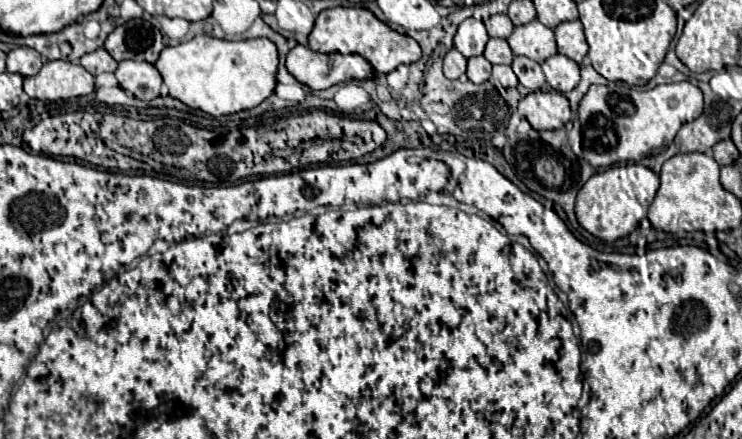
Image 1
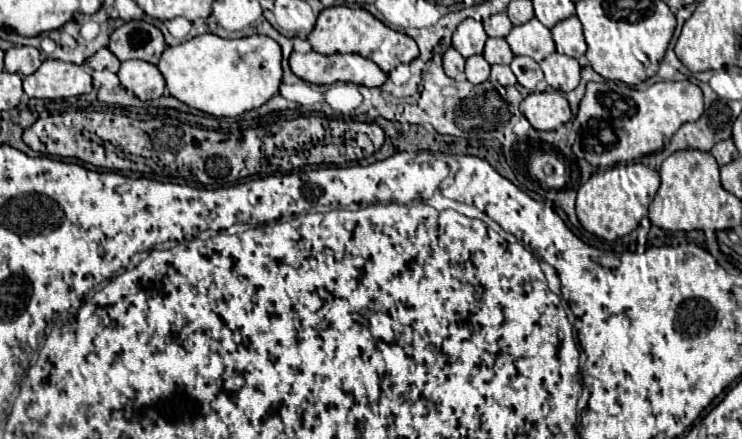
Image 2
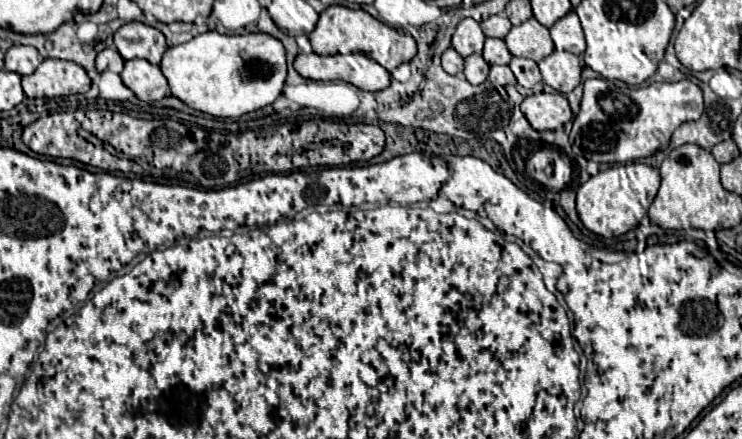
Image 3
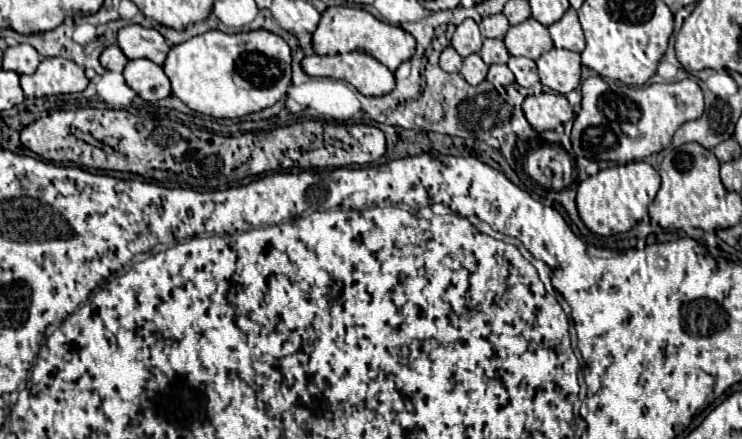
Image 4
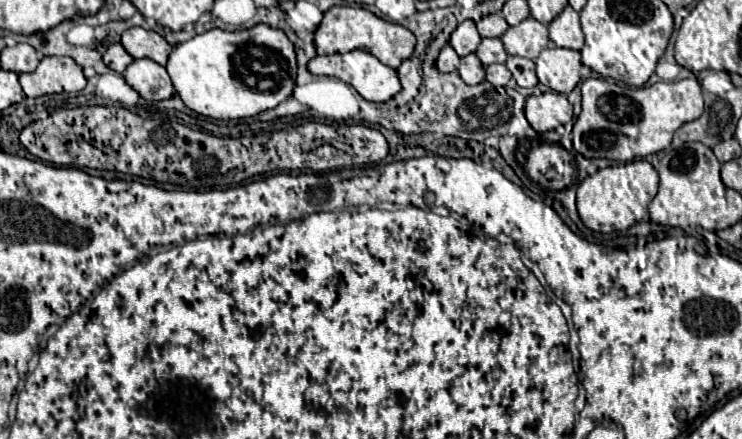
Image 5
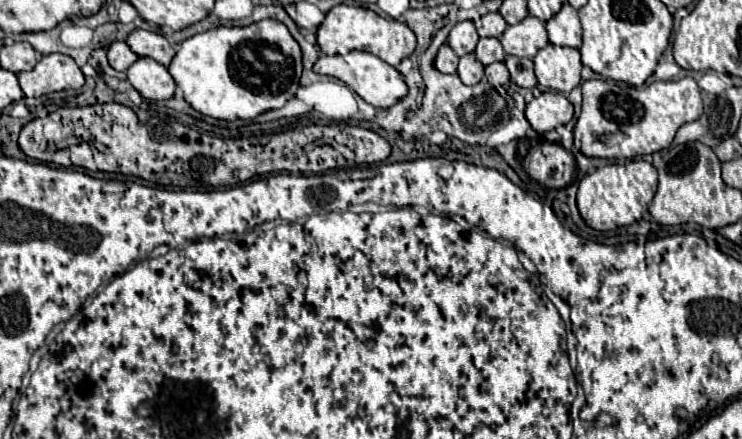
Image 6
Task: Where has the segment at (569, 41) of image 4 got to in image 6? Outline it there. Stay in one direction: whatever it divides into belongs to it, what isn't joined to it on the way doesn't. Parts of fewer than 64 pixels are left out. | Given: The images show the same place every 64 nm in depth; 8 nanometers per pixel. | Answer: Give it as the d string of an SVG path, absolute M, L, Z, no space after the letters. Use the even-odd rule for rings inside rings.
M568 2L562 6L558 14L554 14L546 22L548 40L556 46L570 46L580 48L582 44L582 28L578 20L578 10L574 10Z

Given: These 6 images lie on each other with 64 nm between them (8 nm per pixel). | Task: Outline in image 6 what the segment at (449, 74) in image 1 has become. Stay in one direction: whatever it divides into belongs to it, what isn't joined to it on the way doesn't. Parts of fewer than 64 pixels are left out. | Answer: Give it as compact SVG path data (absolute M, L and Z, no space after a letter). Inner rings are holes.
M444 44L440 50L438 50L438 56L436 56L436 68L444 74L454 74L456 72L456 64L458 64L458 56L454 54L454 50Z

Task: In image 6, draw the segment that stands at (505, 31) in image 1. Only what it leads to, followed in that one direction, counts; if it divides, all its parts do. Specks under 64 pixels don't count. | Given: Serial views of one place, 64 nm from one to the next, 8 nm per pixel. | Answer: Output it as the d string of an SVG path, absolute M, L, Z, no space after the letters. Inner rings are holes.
M494 12L494 14L486 14L482 16L480 20L476 20L476 30L480 36L494 36L494 38L500 38L506 30L506 20Z

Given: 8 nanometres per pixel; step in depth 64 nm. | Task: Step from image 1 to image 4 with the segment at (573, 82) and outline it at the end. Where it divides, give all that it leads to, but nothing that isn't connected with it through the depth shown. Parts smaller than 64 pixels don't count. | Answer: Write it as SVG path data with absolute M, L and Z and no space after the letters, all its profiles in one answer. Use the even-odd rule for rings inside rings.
M552 48L536 64L538 64L540 82L544 86L548 86L560 94L568 94L576 86L580 86L582 62L580 62L580 54L576 54L576 52Z

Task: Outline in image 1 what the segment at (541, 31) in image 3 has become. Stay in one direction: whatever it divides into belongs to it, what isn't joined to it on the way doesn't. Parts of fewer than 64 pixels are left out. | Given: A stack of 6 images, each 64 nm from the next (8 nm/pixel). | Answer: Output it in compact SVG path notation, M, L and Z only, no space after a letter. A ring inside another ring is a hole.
M532 20L524 26L514 28L512 36L508 38L508 44L516 56L532 58L538 64L558 52L554 30L544 26L540 20Z

